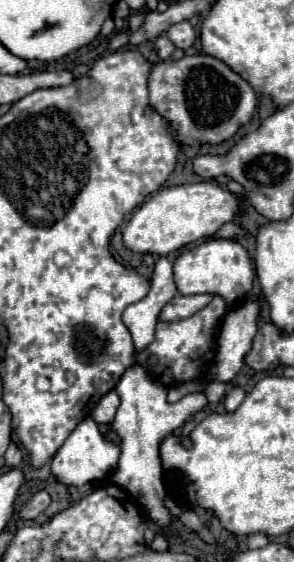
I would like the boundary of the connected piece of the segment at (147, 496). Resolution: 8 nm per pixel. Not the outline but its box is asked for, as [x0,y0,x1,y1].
[112,364,206,528]

